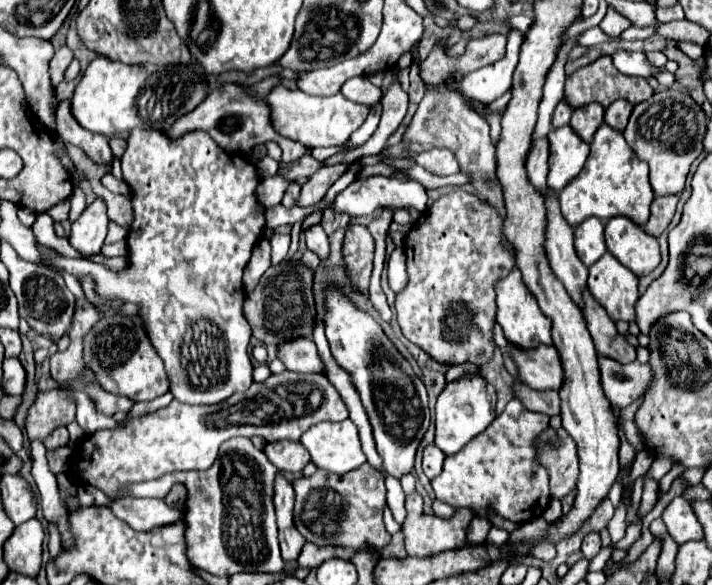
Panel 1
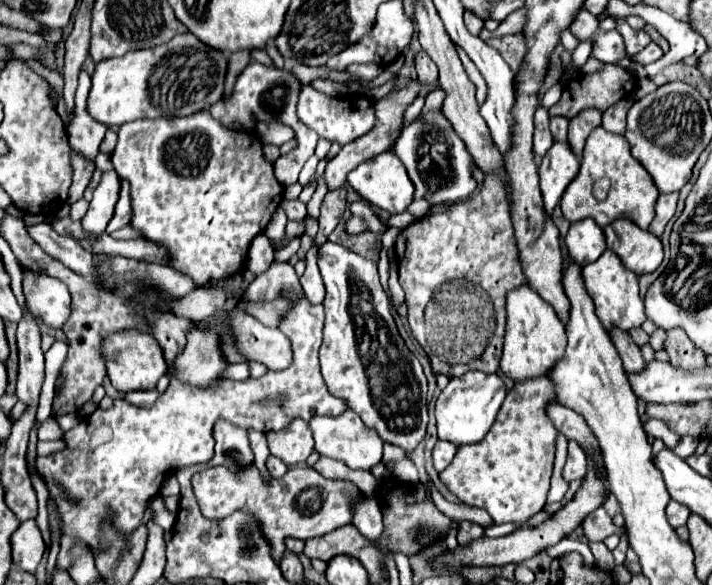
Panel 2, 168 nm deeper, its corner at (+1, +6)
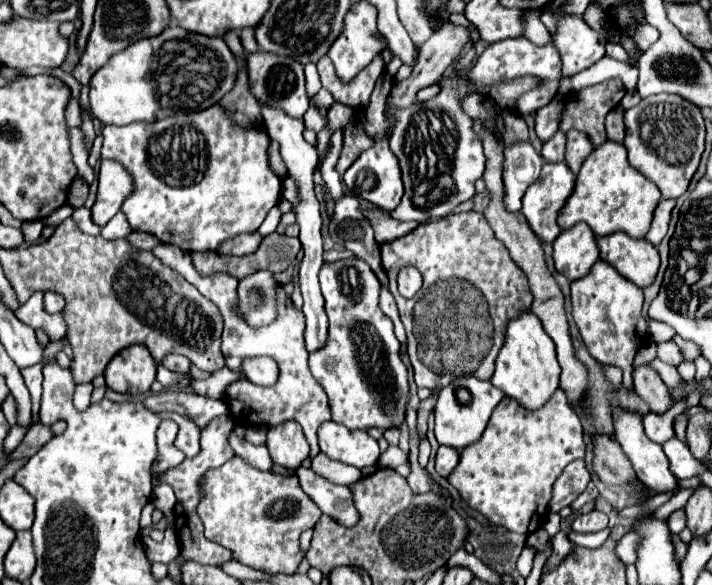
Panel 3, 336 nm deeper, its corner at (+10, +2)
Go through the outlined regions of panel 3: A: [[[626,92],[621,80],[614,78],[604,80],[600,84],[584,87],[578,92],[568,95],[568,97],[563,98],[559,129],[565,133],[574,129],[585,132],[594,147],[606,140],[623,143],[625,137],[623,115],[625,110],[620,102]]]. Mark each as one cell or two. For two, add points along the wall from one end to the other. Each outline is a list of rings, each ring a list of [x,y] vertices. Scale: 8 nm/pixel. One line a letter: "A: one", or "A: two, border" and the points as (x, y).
A: two, border (619, 105), (616, 105), (603, 119), (607, 139)

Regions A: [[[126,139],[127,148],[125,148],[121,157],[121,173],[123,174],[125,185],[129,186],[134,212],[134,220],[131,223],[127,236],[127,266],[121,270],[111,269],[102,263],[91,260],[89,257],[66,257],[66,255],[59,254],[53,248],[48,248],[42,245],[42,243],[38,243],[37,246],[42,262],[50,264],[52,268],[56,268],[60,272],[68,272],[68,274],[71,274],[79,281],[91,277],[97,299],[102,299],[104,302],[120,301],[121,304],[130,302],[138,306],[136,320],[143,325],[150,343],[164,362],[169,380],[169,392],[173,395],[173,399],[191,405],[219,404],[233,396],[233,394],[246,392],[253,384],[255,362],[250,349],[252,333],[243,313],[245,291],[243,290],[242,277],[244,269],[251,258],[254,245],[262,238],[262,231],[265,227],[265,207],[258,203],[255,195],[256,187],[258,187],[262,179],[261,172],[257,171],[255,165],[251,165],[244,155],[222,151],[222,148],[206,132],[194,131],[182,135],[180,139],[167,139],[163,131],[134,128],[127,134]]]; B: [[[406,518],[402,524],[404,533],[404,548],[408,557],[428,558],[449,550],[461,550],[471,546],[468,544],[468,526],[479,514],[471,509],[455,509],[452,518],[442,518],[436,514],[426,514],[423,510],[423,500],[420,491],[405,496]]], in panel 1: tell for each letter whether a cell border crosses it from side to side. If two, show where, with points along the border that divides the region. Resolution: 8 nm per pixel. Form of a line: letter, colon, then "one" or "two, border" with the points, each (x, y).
A: one
B: one

